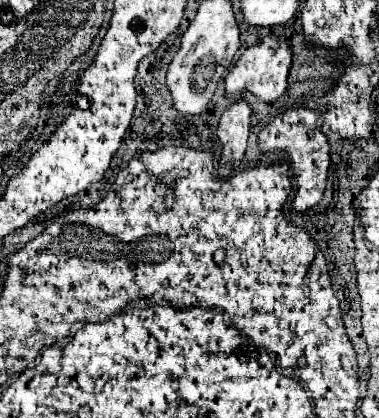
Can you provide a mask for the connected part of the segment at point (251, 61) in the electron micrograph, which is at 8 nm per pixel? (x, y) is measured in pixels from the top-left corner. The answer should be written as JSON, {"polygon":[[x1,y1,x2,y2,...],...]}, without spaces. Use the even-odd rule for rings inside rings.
{"polygon":[[275,36,263,38,259,44,247,48,237,64,231,68,229,76,225,78,225,94,227,96,239,96,243,92,251,92,255,98,263,102,275,102,287,88,287,74,291,66,291,50,285,40,279,40]]}

